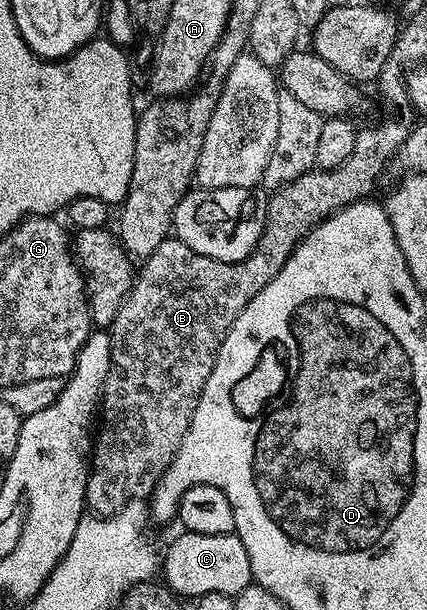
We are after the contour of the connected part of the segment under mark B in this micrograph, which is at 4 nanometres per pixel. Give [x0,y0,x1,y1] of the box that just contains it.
[86,119,409,517]

